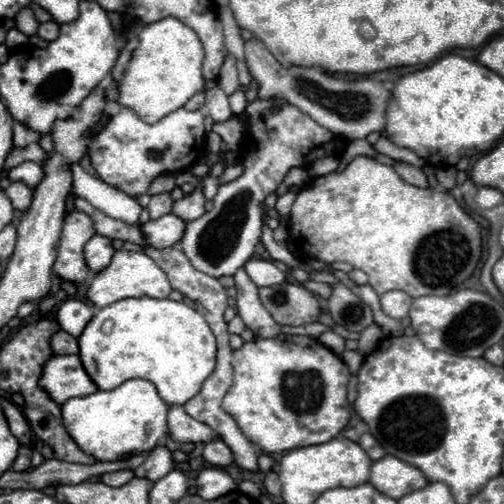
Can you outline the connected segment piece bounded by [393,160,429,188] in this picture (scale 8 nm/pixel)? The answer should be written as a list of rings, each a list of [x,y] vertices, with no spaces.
[[[399,160],[393,162],[393,168],[395,168],[395,172],[397,172],[405,182],[409,182],[409,184],[413,184],[413,186],[419,186],[419,188],[427,188],[427,186],[429,186],[427,176],[423,174],[421,168],[415,168],[415,166],[411,166],[411,164],[407,164],[407,162],[399,162]]]

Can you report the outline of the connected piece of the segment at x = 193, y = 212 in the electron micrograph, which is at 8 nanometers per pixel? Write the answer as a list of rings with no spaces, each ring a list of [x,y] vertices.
[[[197,186],[195,192],[191,192],[189,196],[183,196],[181,200],[177,200],[173,204],[173,214],[179,216],[185,222],[191,222],[191,220],[203,216],[205,214],[205,196],[203,196],[201,188]]]

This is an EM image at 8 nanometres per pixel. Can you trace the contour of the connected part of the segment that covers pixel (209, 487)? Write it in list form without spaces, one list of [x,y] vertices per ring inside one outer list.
[[[203,468],[195,480],[197,494],[205,500],[215,500],[225,496],[227,492],[233,492],[237,484],[229,476],[225,468]]]

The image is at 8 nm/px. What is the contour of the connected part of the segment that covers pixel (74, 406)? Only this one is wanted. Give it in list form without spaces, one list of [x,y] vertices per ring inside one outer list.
[[[127,380],[115,390],[97,390],[83,398],[71,398],[61,406],[63,426],[79,448],[97,460],[119,460],[129,454],[151,452],[167,436],[167,404],[149,380]]]

